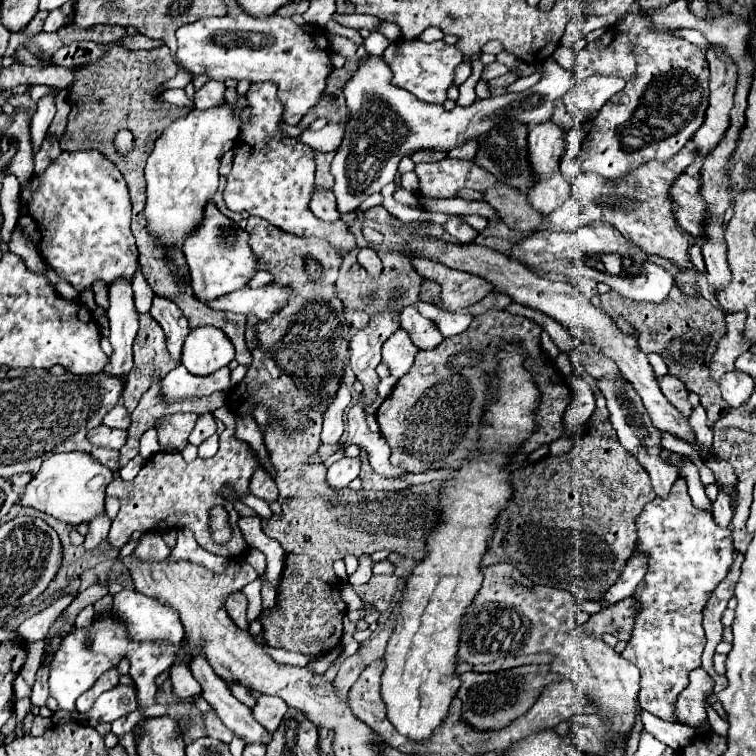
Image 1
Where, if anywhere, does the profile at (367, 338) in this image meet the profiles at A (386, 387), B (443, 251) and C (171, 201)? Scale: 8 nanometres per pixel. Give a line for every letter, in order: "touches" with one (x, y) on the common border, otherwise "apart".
A: touches (375, 388)
B: apart
C: apart

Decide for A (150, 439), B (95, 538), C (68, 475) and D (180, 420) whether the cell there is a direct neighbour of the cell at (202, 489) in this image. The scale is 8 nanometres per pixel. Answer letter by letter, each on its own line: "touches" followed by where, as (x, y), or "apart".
A: touches (153, 455)
B: touches (109, 529)
C: touches (108, 484)
D: touches (171, 451)

